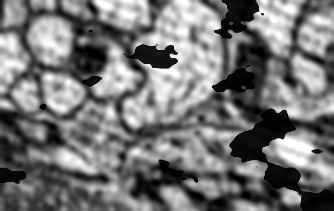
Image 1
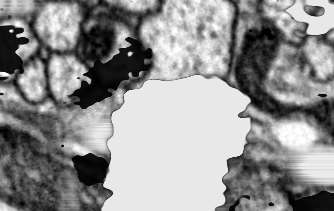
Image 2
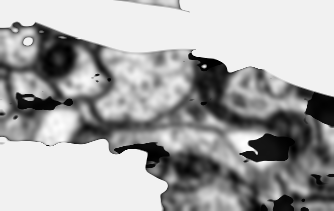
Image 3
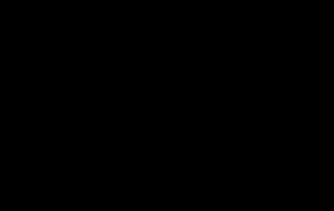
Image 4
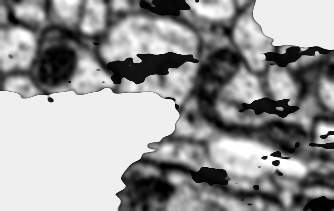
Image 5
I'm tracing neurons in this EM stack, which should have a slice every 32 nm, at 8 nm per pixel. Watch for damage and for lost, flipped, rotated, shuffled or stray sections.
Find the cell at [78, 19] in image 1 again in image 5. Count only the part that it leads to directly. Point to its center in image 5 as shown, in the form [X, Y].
[31, 11]

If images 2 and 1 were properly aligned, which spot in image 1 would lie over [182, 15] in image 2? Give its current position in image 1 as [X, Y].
[174, 28]

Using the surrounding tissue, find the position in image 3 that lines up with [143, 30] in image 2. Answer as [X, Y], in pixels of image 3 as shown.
[102, 55]

